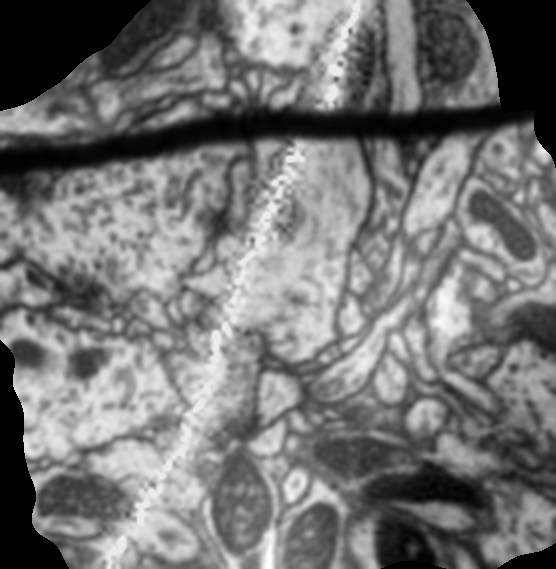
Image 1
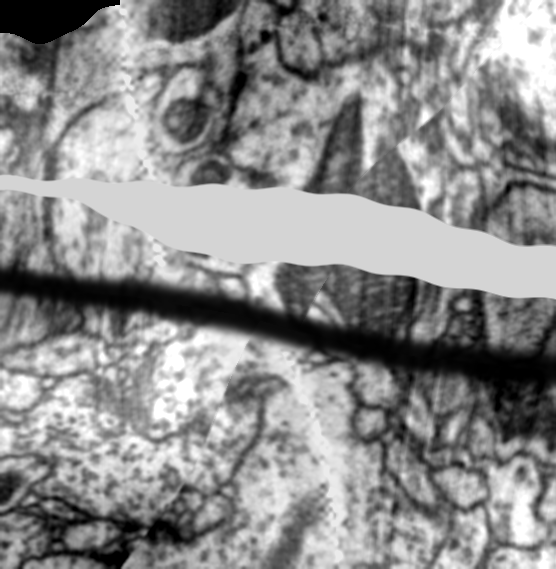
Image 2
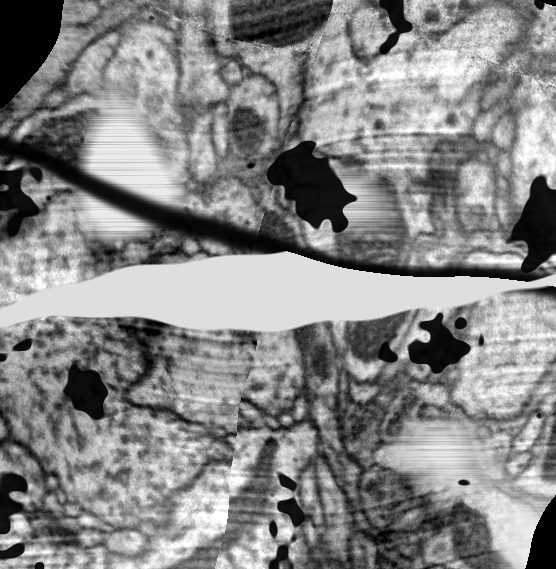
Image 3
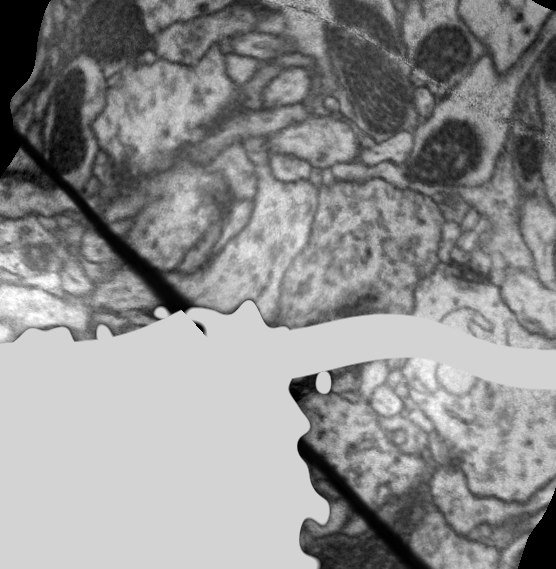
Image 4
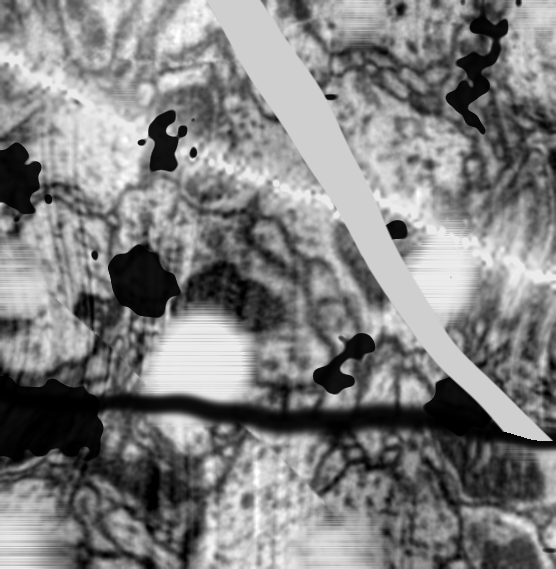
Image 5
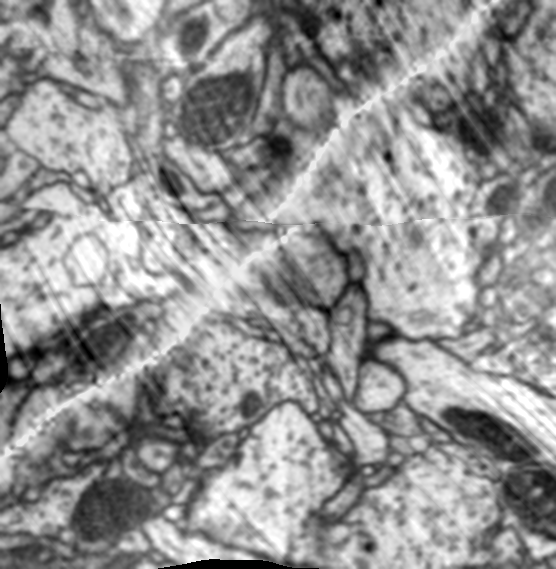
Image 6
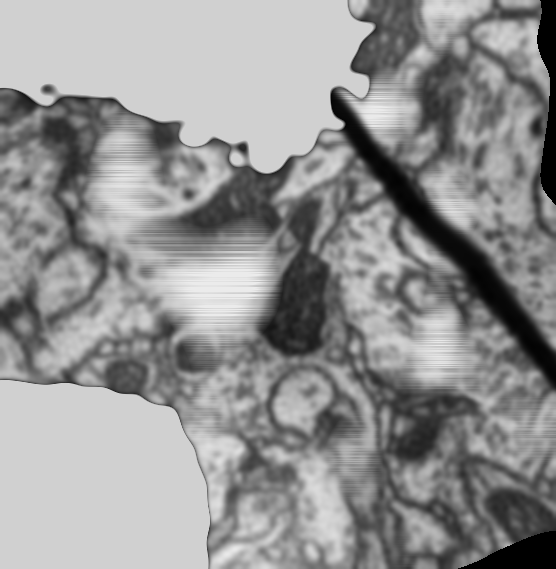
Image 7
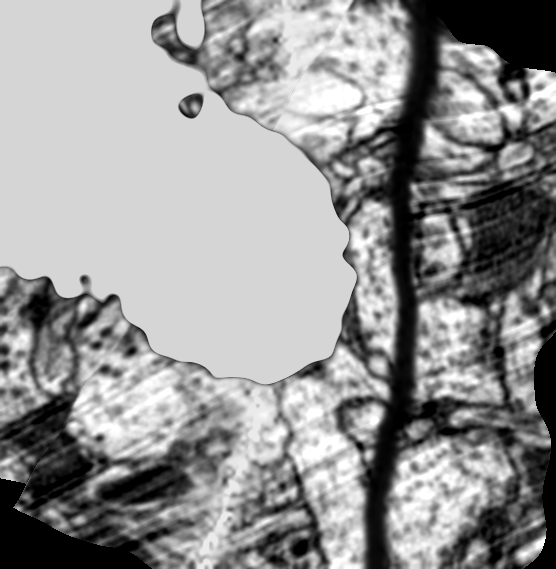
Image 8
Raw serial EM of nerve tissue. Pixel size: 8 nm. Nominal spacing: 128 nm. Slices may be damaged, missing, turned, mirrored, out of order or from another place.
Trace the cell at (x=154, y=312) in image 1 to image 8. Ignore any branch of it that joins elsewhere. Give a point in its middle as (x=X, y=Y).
(x=368, y=168)

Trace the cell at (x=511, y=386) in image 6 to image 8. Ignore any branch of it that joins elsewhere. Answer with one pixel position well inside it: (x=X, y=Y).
(x=358, y=526)

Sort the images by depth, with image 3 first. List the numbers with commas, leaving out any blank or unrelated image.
3, 2, 7, 5, 6, 8, 4, 1

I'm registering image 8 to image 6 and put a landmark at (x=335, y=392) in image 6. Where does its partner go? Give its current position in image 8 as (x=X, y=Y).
(x=370, y=390)

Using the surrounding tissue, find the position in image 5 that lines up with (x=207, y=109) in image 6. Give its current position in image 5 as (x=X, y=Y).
(x=187, y=105)

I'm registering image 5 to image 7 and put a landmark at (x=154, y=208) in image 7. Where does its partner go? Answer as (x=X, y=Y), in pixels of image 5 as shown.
(x=367, y=118)

